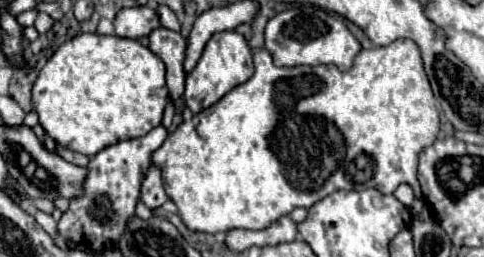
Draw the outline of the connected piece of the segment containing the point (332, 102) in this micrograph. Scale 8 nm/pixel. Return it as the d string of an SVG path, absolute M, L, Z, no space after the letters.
M395 39L391 45L385 45L385 47L361 49L349 71L339 71L335 65L277 67L265 49L257 51L253 55L253 63L255 63L255 73L249 81L231 89L215 105L203 109L201 113L195 113L191 119L185 119L173 133L167 135L163 145L151 155L153 165L161 169L167 197L177 205L179 217L191 231L219 233L219 231L229 231L229 229L237 229L237 227L239 229L263 229L271 221L291 213L295 207L309 209L311 205L315 205L317 201L321 201L323 197L327 197L333 191L339 191L339 189L365 191L369 187L375 187L383 193L393 193L397 189L397 185L401 185L401 183L409 183L413 187L416 198L411 206L411 212L413 216L420 218L424 199L417 178L417 161L419 161L421 149L433 145L433 141L437 139L441 123L439 123L439 111L437 111L435 97L433 97L429 83L427 83L427 95L425 95L425 69L423 69L419 47L411 39Z

